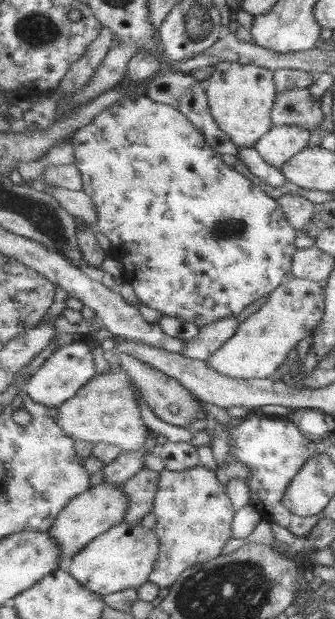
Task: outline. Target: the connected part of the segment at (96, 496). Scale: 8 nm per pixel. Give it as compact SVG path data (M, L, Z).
M103 480L100 484L88 489L85 494L81 494L70 501L70 505L59 515L54 527L48 531L52 539L59 545L62 563L69 563L81 554L93 541L97 541L102 534L121 526L125 522L126 514L129 510L130 500L128 494L124 492L124 486L112 484L108 480Z

